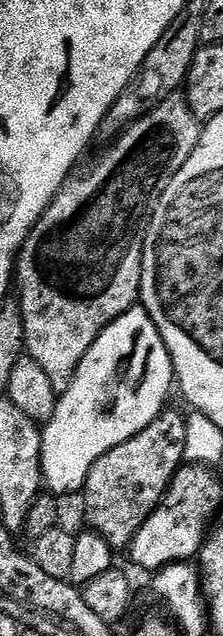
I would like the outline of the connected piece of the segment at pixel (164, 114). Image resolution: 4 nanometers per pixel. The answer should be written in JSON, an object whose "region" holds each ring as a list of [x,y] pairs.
{"region":[[[177,93],[165,98],[152,112],[127,126],[83,174],[75,173],[67,178],[50,207],[30,230],[16,259],[16,301],[24,320],[25,353],[44,368],[44,376],[54,386],[66,387],[74,379],[84,356],[88,356],[88,348],[96,344],[100,332],[139,305],[142,257],[150,217],[172,176],[184,168],[188,156],[198,147],[201,134],[202,126],[192,116],[185,97]]]}

